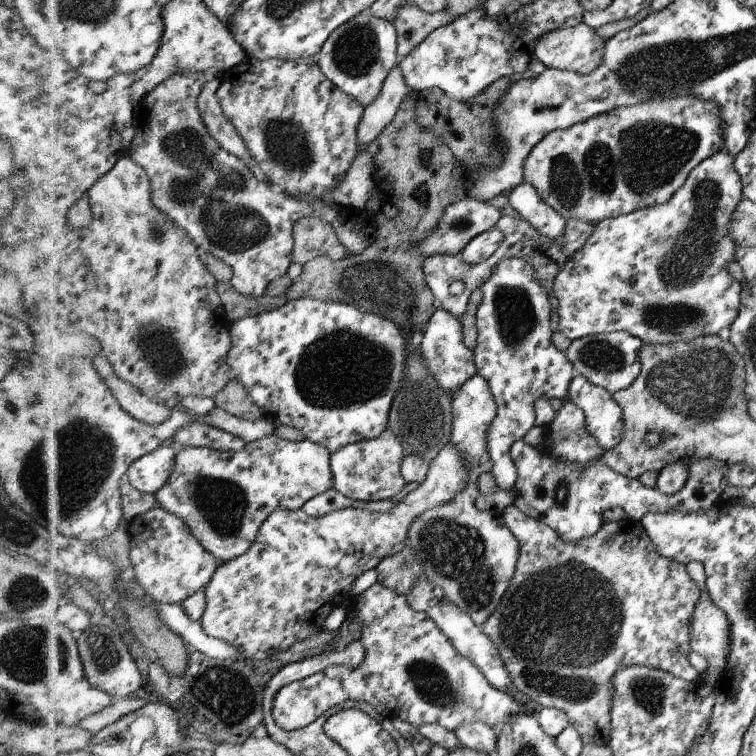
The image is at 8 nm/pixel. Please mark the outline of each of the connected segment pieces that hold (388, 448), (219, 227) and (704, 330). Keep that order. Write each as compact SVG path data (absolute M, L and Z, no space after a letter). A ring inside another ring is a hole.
M386 429L380 438L358 444L348 444L343 449L331 452L331 470L335 475L334 489L347 495L352 500L379 501L396 496L404 486L404 478L400 474L400 462L406 454L403 443Z
M188 70L160 84L156 90L144 96L144 100L135 106L133 124L136 125L138 136L127 155L148 170L155 205L167 212L183 230L195 238L203 251L210 251L234 268L232 283L242 294L264 296L268 286L274 280L286 276L294 262L296 220L302 216L296 206L302 202L296 195L276 192L272 183L265 178L258 178L242 158L230 154L210 134L199 107L199 98L212 76L208 71Z
M723 148L720 152L716 152L712 158L704 160L690 174L682 188L674 194L670 201L596 223L592 236L584 242L584 246L562 266L560 272L556 275L552 290L556 300L558 300L558 331L572 341L598 333L624 331L641 338L647 344L672 344L688 342L692 338L706 336L706 334L714 336L714 334L730 328L732 322L736 320L740 308L741 281L737 281L731 271L728 270L728 264L736 260L736 248L738 248L738 244L732 240L732 236L728 232L728 222L730 222L736 206L744 199L742 176L735 169L734 164L735 157Z

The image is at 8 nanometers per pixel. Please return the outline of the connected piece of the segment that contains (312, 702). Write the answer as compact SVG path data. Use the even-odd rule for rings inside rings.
M374 583L362 596L354 601L354 608L349 607L348 614L356 614L362 624L362 644L366 654L362 664L352 668L350 665L332 664L312 674L310 677L285 686L276 696L273 715L276 722L288 732L300 730L314 722L326 710L340 706L346 700L364 700L378 714L389 719L400 719L419 727L423 724L439 724L446 730L455 732L458 726L482 722L486 726L499 729L514 716L524 714L524 700L512 698L500 688L492 686L470 659L456 652L455 646L447 635L428 618L427 614L414 610L407 599L382 584Z

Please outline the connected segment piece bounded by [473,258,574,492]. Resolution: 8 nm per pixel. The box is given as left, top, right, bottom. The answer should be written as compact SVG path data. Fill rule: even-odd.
M519 258L502 260L486 280L486 284L480 286L482 300L476 312L477 345L474 349L474 362L478 374L481 374L490 383L491 393L495 397L498 413L495 422L492 422L488 430L488 452L492 458L492 476L496 480L499 490L509 492L514 490L518 479L515 462L510 457L510 446L516 440L526 438L526 434L535 426L535 404L538 398L546 400L564 400L564 396L571 389L570 382L574 378L572 364L565 352L560 352L552 344L552 326L550 326L550 314L552 304L548 298L548 292L542 288L540 282L536 282L536 270L532 264Z

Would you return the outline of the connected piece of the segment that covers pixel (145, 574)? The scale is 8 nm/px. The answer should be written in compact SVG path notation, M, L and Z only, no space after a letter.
M160 504L131 521L129 532L133 538L132 560L136 566L135 575L145 595L156 602L186 602L196 592L206 589L219 570L218 558L200 542L191 526Z

